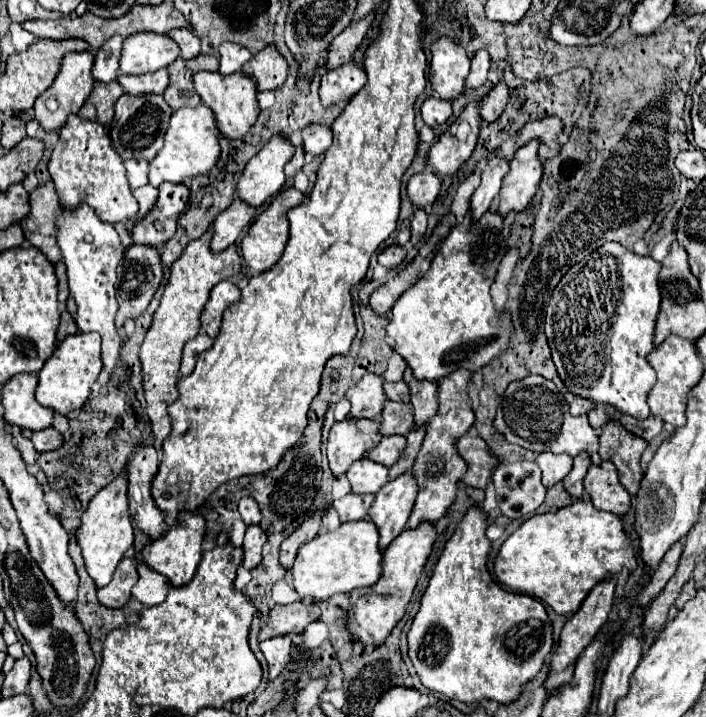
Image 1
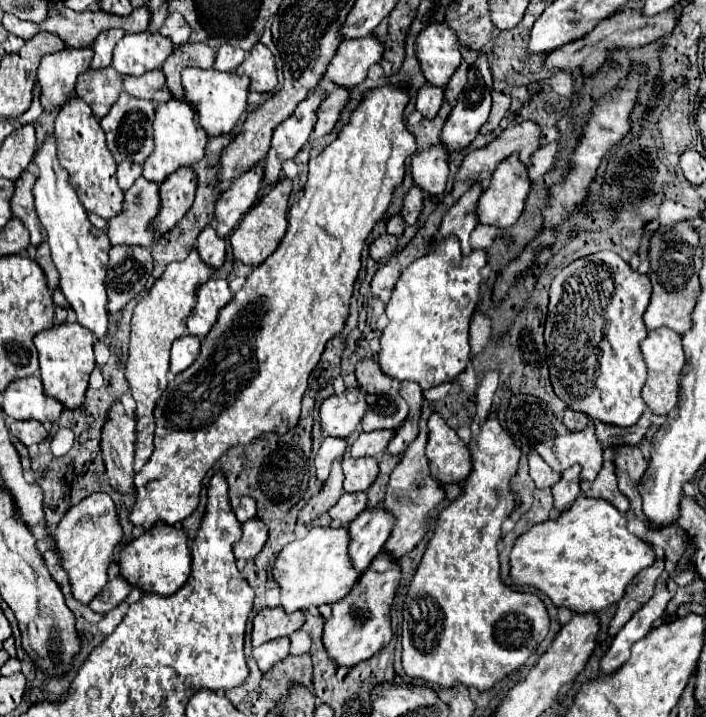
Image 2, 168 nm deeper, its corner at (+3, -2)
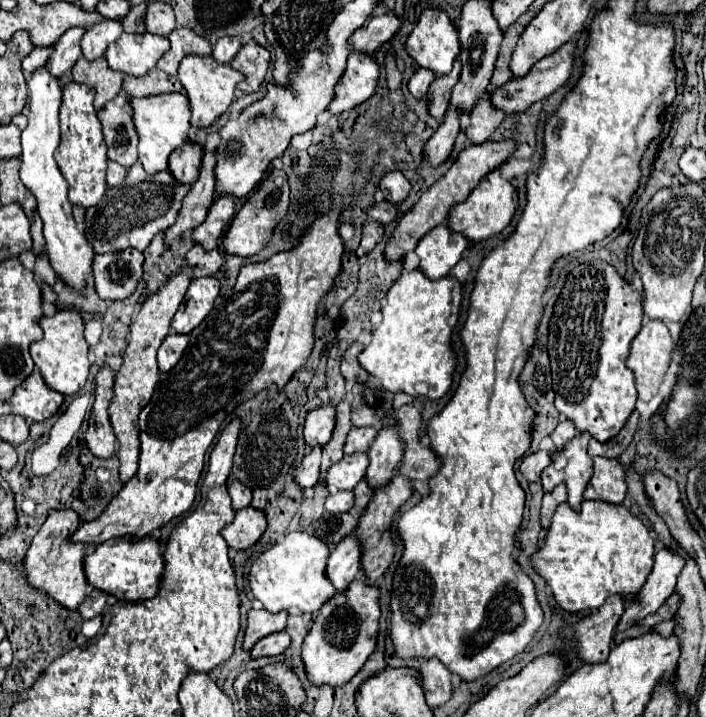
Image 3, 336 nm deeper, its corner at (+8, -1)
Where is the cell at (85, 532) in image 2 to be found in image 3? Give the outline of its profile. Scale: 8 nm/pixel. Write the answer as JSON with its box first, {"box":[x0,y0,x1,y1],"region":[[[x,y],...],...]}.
{"box":[23,511,89,609],"region":[[[51,511],[39,533],[33,537],[31,547],[23,559],[27,583],[39,593],[47,593],[65,609],[77,609],[89,587],[83,579],[83,557],[87,545],[67,541],[67,537],[79,527],[79,523],[81,521],[77,519],[77,513],[73,511]]]}

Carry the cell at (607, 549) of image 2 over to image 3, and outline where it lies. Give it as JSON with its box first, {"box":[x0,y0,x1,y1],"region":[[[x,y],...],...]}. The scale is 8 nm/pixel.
{"box":[533,501,655,611],"region":[[[583,501],[581,511],[573,511],[567,503],[561,503],[553,515],[551,527],[545,535],[545,547],[533,555],[535,571],[549,583],[555,601],[565,611],[595,611],[603,605],[609,595],[619,593],[623,601],[633,601],[643,587],[643,581],[653,569],[655,539],[649,527],[633,515],[625,505],[607,501]]]}

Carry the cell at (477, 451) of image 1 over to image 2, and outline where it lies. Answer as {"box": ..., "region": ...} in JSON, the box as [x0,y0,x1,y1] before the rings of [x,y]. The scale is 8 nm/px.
{"box":[428,414,472,484],"region":[[[438,414],[428,420],[428,458],[432,462],[432,474],[442,484],[460,484],[472,472],[472,456],[466,442],[452,430]]]}

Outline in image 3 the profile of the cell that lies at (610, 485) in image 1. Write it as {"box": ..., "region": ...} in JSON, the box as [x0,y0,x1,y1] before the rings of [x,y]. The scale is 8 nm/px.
{"box":[583,457,627,503],"region":[[[595,457],[595,473],[583,493],[583,499],[601,499],[609,503],[623,503],[627,493],[625,467],[619,459]]]}

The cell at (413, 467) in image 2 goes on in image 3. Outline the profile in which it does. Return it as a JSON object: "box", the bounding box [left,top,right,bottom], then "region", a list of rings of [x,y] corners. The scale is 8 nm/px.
{"box":[357,475,411,585],"region":[[[395,475],[391,479],[389,485],[385,487],[379,487],[371,499],[371,503],[367,505],[367,509],[363,511],[359,523],[357,523],[357,537],[359,537],[359,543],[361,543],[361,569],[363,569],[363,575],[367,577],[367,585],[373,585],[385,571],[387,567],[391,565],[391,559],[393,559],[393,553],[395,553],[395,543],[393,543],[393,537],[391,537],[391,521],[393,521],[393,515],[397,511],[397,507],[401,507],[409,497],[411,497],[411,483],[407,479],[403,479],[403,475]]]}

